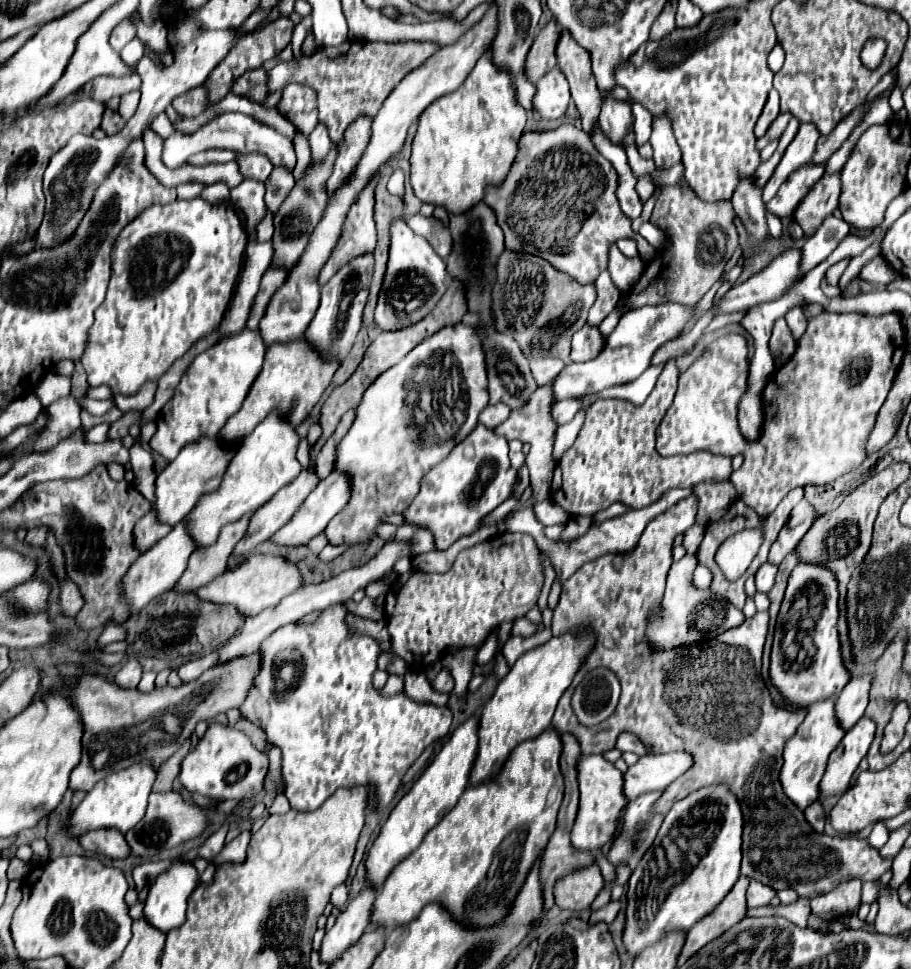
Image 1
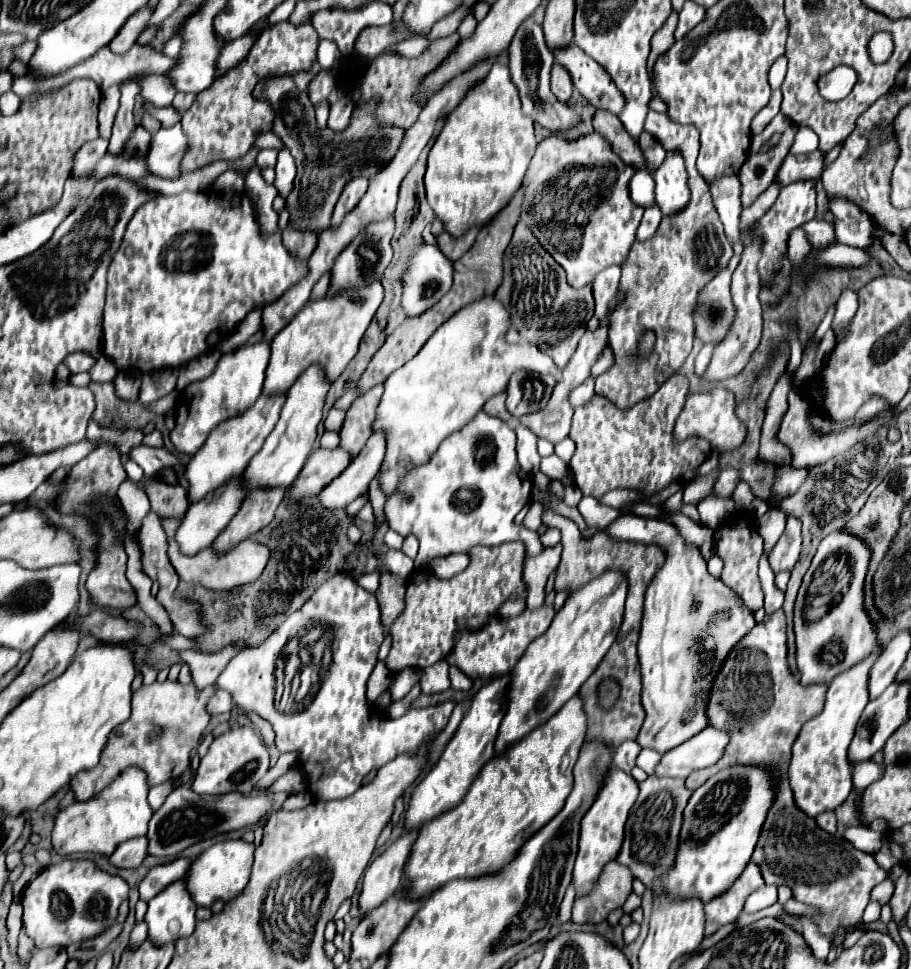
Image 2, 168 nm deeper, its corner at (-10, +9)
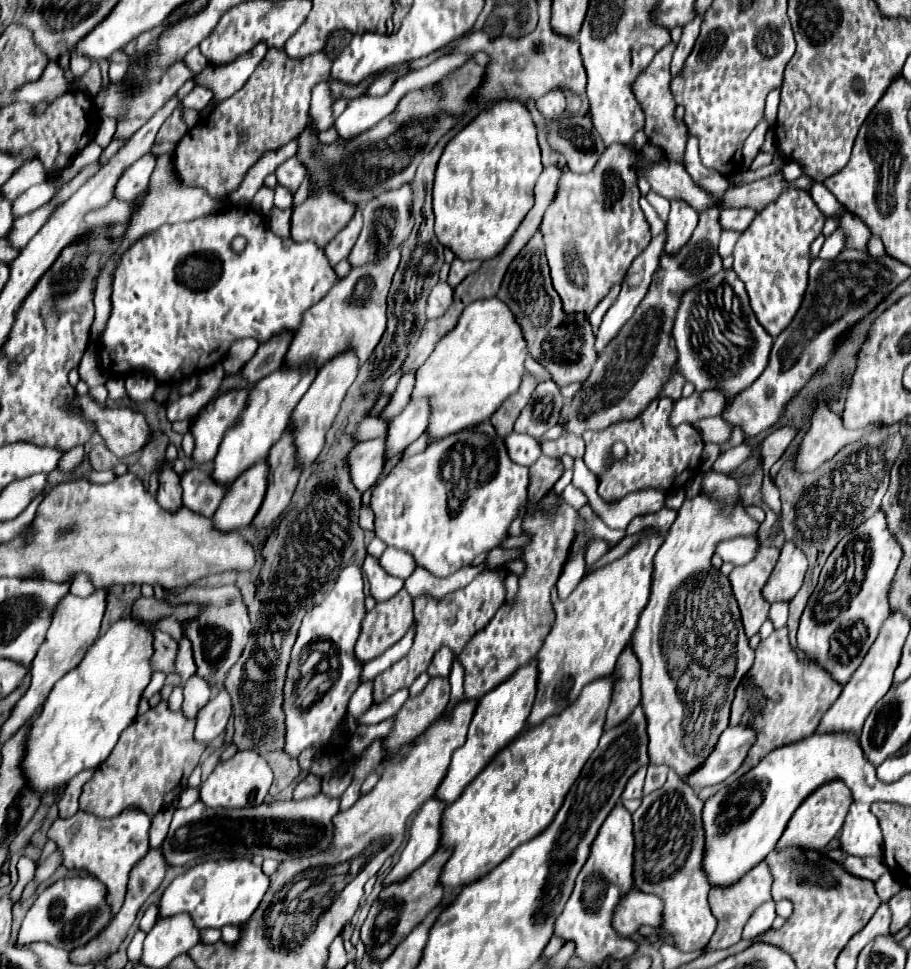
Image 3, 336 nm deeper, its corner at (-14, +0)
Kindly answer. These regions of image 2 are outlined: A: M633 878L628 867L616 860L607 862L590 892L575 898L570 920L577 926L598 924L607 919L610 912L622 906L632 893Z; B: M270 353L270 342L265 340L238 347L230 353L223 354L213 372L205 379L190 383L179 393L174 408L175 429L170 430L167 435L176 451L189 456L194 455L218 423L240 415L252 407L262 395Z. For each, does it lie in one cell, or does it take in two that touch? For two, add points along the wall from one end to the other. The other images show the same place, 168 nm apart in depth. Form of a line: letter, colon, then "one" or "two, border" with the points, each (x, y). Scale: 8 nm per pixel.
A: one
B: one

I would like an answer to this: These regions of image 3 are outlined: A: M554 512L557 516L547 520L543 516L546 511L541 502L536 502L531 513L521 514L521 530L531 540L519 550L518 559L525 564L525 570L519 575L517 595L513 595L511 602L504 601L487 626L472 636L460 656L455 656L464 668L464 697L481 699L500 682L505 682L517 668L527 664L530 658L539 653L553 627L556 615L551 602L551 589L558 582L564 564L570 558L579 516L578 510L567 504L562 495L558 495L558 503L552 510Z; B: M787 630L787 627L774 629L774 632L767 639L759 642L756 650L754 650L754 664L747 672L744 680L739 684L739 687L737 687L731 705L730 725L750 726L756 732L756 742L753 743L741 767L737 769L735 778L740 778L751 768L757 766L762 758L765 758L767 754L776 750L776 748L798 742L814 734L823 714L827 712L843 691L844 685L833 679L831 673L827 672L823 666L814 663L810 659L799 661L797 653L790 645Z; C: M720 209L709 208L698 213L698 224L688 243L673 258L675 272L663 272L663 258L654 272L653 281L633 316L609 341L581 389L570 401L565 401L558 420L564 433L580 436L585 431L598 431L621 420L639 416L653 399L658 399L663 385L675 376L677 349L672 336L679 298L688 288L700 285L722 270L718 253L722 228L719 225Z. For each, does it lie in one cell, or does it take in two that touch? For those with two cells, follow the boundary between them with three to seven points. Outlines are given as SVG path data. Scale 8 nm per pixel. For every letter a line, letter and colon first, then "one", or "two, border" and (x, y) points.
A: one
B: one
C: one

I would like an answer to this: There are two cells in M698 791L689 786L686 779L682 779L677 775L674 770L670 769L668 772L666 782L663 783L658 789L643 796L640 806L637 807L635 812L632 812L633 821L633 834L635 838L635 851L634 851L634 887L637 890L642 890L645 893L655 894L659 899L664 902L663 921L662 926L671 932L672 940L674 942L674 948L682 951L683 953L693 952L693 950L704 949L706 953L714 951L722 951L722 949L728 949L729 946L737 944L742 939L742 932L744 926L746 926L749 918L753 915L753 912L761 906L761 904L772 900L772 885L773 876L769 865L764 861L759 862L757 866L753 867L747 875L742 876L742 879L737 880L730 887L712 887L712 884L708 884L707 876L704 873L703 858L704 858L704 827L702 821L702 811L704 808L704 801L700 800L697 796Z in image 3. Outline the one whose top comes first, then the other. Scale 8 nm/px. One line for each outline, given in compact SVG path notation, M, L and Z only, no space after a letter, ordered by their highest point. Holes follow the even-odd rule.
M670 769L668 772L666 782L663 783L658 789L643 796L640 806L637 807L635 812L632 812L633 821L633 834L635 838L635 851L634 851L634 887L637 890L642 890L645 893L655 894L659 899L664 902L663 921L662 926L671 932L674 948L682 951L683 953L693 952L693 950L705 949L709 940L717 929L717 920L708 904L708 894L712 884L708 884L707 876L704 873L703 858L704 858L704 827L702 821L702 811L704 808L704 801L700 800L697 796L698 791L689 786L686 779L682 779L677 775L674 770Z
M764 861L759 862L753 867L747 875L737 880L730 887L712 887L708 894L708 904L717 920L717 929L715 930L711 940L705 946L706 953L714 951L722 951L728 949L729 946L737 944L742 939L742 932L753 912L761 906L761 904L772 900L773 876L769 865Z

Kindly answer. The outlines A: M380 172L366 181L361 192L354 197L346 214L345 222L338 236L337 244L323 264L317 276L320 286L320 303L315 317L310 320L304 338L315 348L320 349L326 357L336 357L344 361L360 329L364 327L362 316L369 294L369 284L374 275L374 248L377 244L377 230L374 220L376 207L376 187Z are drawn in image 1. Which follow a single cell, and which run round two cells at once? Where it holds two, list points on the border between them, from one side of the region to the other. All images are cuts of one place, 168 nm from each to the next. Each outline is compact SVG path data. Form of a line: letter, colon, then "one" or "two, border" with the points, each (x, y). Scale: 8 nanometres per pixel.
A: two, border (373, 251), (363, 252), (360, 255), (354, 256), (320, 287)

